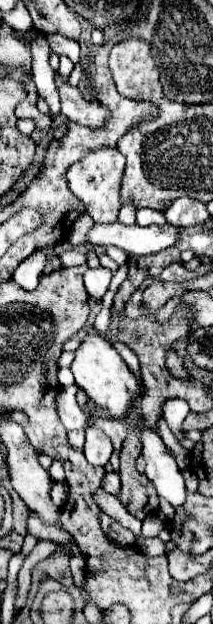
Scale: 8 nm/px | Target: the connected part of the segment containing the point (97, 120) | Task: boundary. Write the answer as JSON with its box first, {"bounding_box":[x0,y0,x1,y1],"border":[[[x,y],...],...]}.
{"bounding_box":[55,73,107,127],"border":[[[55,73],[55,85],[59,91],[59,99],[61,99],[61,113],[67,119],[81,123],[81,125],[89,125],[89,127],[101,127],[105,123],[107,109],[103,109],[97,103],[85,101],[79,87],[71,85],[69,79]]]}

